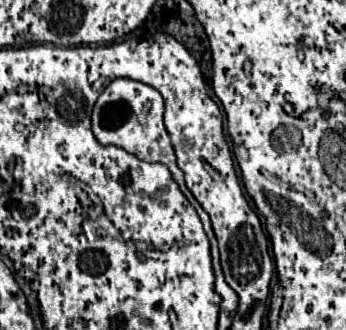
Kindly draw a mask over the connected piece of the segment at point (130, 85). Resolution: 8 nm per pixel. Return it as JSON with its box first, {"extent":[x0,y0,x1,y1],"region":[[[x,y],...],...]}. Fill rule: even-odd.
{"extent":[92,79,192,199],"region":[[[114,79],[102,91],[102,95],[98,97],[92,109],[92,133],[96,141],[102,145],[116,145],[148,163],[164,163],[170,169],[180,191],[188,199],[192,199],[190,191],[184,185],[184,173],[176,165],[174,147],[170,143],[162,115],[164,115],[164,99],[154,87],[132,79]]]}

